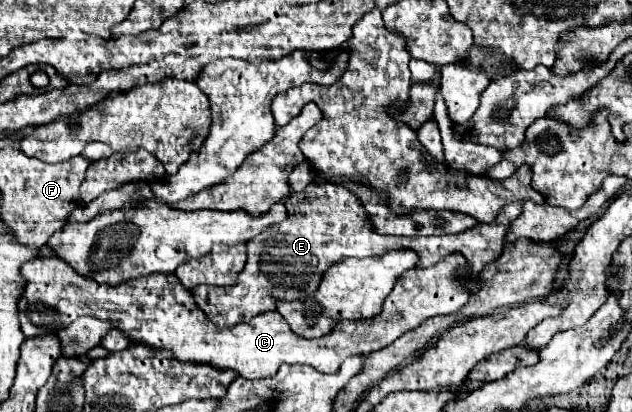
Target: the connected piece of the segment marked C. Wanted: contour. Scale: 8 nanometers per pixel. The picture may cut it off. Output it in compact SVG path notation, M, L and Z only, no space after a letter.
M451 253L429 269L413 267L405 271L383 301L383 311L377 317L371 317L369 321L339 321L333 327L333 333L327 333L321 339L303 339L289 329L289 323L277 311L261 313L249 323L217 329L217 325L213 325L195 305L191 291L185 289L173 273L123 281L113 287L81 277L59 257L35 257L21 265L21 277L25 279L25 285L17 309L25 337L59 331L69 327L81 315L93 315L115 321L115 327L125 331L133 341L153 349L173 351L179 361L233 369L245 379L273 377L283 363L301 363L311 365L321 373L337 373L345 357L369 355L391 345L397 337L419 327L429 317L457 313L469 299L469 285L477 285L477 277L471 277L465 257L461 253Z

